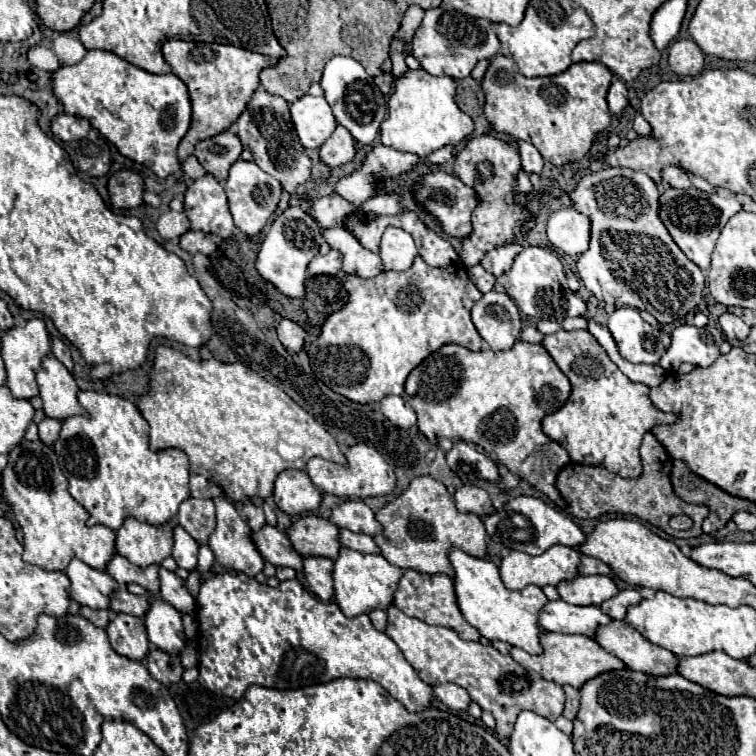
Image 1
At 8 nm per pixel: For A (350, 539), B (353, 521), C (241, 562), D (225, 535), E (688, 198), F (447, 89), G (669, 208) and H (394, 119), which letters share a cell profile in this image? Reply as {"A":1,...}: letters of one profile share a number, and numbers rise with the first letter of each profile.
{"A":1,"B":2,"C":3,"D":3,"E":4,"F":5,"G":4,"H":5}

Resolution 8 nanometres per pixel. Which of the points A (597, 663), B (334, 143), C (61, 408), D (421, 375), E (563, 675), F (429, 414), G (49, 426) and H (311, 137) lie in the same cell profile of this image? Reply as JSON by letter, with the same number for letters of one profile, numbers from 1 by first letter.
{"A":1,"B":2,"C":3,"D":4,"E":1,"F":4,"G":5,"H":6}

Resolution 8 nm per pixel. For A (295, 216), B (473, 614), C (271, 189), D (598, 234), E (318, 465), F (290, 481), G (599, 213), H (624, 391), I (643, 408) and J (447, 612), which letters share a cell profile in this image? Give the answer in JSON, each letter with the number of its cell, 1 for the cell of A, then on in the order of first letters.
{"A":1,"B":2,"C":3,"D":4,"E":5,"F":6,"G":4,"H":7,"I":7,"J":8}

